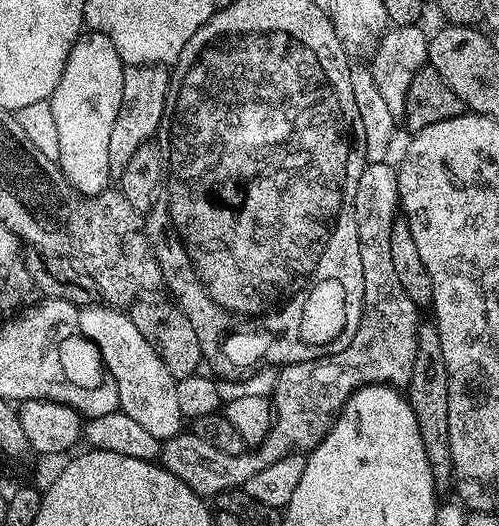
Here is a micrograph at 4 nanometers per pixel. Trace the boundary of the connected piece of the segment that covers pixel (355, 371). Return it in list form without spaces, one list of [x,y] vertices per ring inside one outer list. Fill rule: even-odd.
[[[389,161],[367,162],[360,172],[360,184],[356,184],[356,232],[360,240],[360,265],[364,267],[364,300],[362,301],[362,319],[358,325],[356,336],[352,336],[352,344],[340,352],[330,354],[327,358],[317,358],[307,362],[297,362],[291,366],[281,367],[277,371],[273,403],[273,422],[266,438],[258,446],[247,449],[240,454],[220,452],[208,440],[193,432],[183,432],[175,438],[168,438],[162,442],[160,455],[161,465],[165,466],[172,476],[184,480],[192,492],[203,496],[217,496],[225,490],[237,490],[245,487],[256,472],[264,472],[268,464],[276,464],[284,456],[295,452],[309,452],[314,450],[320,440],[332,428],[335,418],[342,413],[345,404],[361,386],[392,386],[406,388],[412,376],[413,361],[416,359],[418,330],[420,327],[419,307],[408,300],[408,292],[400,285],[392,264],[392,224],[400,214],[398,201],[398,172]]]

